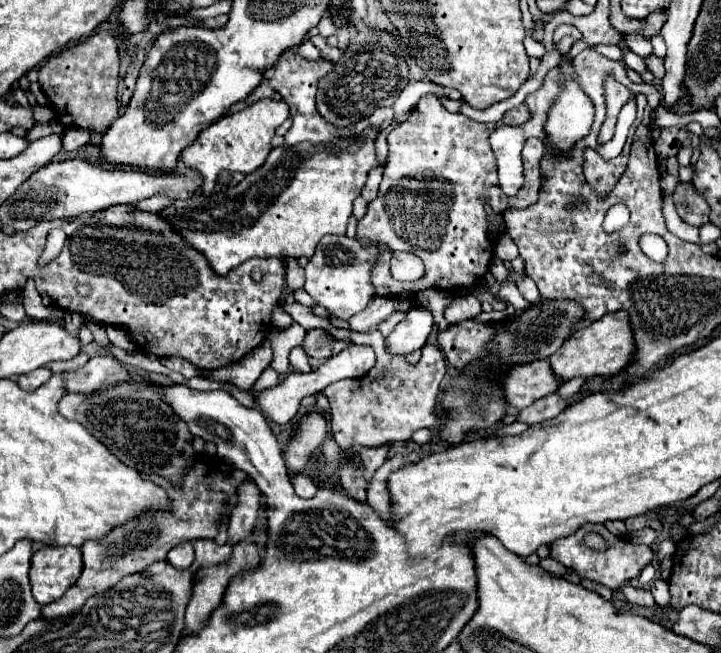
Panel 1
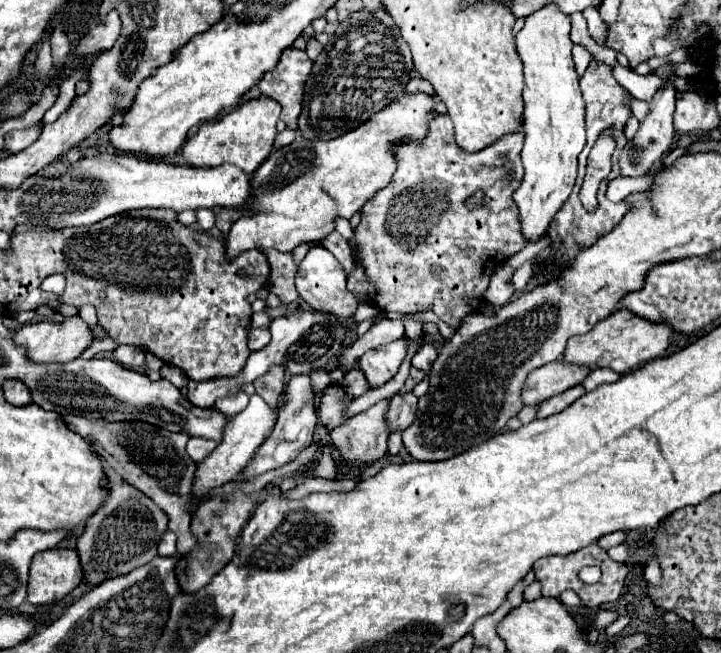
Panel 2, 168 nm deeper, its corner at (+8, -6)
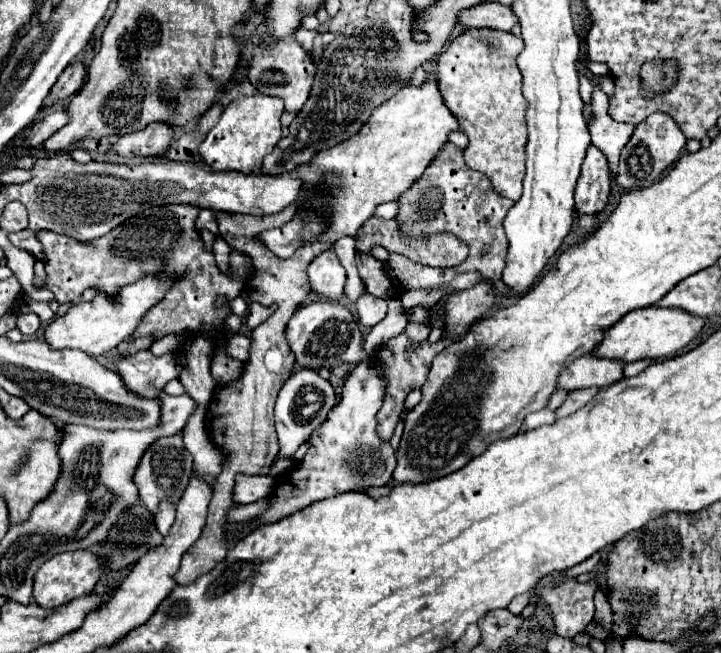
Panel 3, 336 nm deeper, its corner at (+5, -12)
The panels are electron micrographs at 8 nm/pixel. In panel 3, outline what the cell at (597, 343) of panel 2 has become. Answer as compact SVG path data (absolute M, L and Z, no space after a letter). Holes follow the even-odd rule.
M639 308L631 310L627 316L623 316L617 324L607 328L603 332L603 340L593 350L593 356L607 358L607 360L619 360L623 364L635 362L635 360L659 360L659 358L673 358L679 350L683 350L695 334L703 328L705 320L687 316L685 310L679 308Z

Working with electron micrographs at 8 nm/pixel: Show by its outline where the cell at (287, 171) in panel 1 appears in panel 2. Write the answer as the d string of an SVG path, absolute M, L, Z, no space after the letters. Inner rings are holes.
M424 92L402 94L396 100L392 100L384 110L372 114L368 122L364 122L356 130L350 130L348 134L342 134L340 138L334 138L332 142L312 142L296 136L292 144L272 152L264 160L264 164L254 172L254 196L252 204L248 206L250 216L238 218L232 224L230 234L226 236L228 254L234 256L252 248L276 248L280 252L292 252L296 246L304 242L316 242L326 238L330 232L334 232L336 218L350 220L378 190L388 186L396 170L392 144L406 140L422 140L428 134L430 112L434 112L434 106L436 100Z

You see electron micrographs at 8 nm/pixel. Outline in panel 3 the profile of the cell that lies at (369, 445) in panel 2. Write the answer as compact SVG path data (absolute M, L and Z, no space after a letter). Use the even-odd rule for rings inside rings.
M399 334L397 338L389 340L383 348L379 348L373 356L371 356L371 362L373 364L379 364L385 368L387 372L387 392L385 392L385 402L381 406L381 410L377 412L377 434L383 442L389 442L389 438L393 436L393 430L401 418L401 412L403 412L403 406L405 406L405 398L411 390L415 388L421 388L427 380L427 374L429 374L429 368L431 368L431 358L435 356L433 354L433 348L437 350L437 346L431 346L429 342L423 342L417 350L415 350L415 356L411 360L405 360L405 348L407 348L407 342L409 338L405 334Z

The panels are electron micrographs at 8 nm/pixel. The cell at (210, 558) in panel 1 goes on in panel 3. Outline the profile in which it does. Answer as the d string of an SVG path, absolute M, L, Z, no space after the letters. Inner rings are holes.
M183 430L177 432L175 436L165 436L155 440L155 444L151 444L147 452L143 452L143 460L135 470L135 486L139 488L139 500L147 506L151 514L155 514L155 508L159 508L163 500L177 504L189 484L191 468L193 468L193 458L183 444Z

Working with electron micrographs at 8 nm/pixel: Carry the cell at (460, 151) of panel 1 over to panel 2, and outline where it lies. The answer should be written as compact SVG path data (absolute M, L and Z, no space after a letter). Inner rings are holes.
M434 118L430 122L430 132L428 132L428 138L424 138L424 142L404 142L404 146L396 146L396 172L394 172L394 178L392 182L380 190L372 200L368 200L362 208L362 222L358 226L358 230L354 232L354 240L350 242L352 246L356 246L358 250L354 250L354 270L348 278L348 290L356 296L366 296L370 298L382 312L386 312L388 316L404 316L404 314L414 314L414 312L436 312L436 316L446 322L450 328L458 330L460 322L468 316L468 314L474 314L474 312L480 312L482 306L484 306L484 292L488 288L488 282L490 282L490 276L494 274L496 266L500 262L504 262L506 258L514 256L516 252L520 252L526 242L520 234L520 220L518 220L518 214L516 214L516 206L512 204L512 194L514 190L520 186L520 178L524 176L524 168L522 168L522 162L520 162L520 150L522 150L522 144L524 144L524 132L516 132L516 134L508 134L508 138L500 138L500 142L488 146L486 150L480 150L476 154L468 154L464 150L460 150L454 142L454 128L452 128L452 122L448 118ZM502 158L508 158L512 162L512 168L504 166ZM478 190L484 192L484 200L478 208L474 210L468 210L466 208L466 200L470 196L474 196Z

